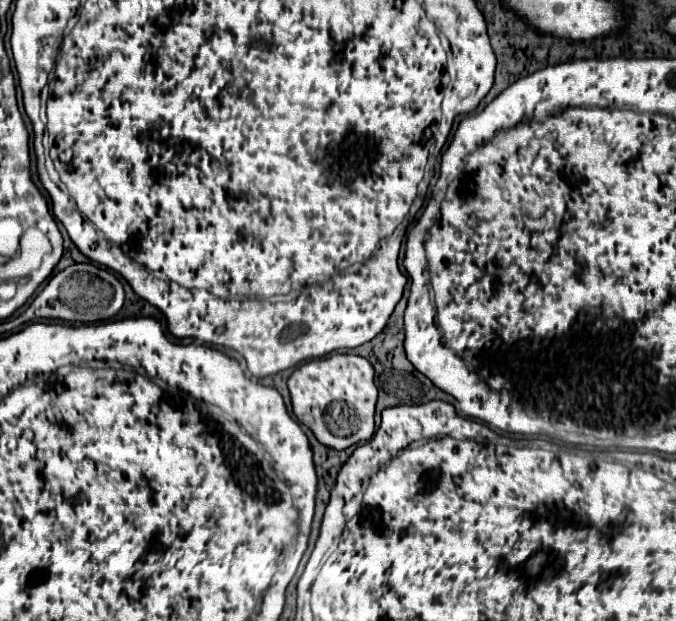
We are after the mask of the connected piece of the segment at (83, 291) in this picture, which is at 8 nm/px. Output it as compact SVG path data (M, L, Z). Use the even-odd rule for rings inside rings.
M72 264L60 270L50 282L42 288L40 296L26 310L26 322L34 318L62 318L76 324L92 324L112 318L124 304L124 288L120 280L106 268L96 264ZM36 312L36 314L30 314Z

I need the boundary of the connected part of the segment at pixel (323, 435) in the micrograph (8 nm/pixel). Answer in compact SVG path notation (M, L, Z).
M330 354L326 358L310 360L294 370L294 374L288 378L288 388L290 388L292 408L298 422L308 426L324 446L344 450L352 444L366 442L372 438L378 390L374 384L374 368L366 358L356 356L356 354Z

